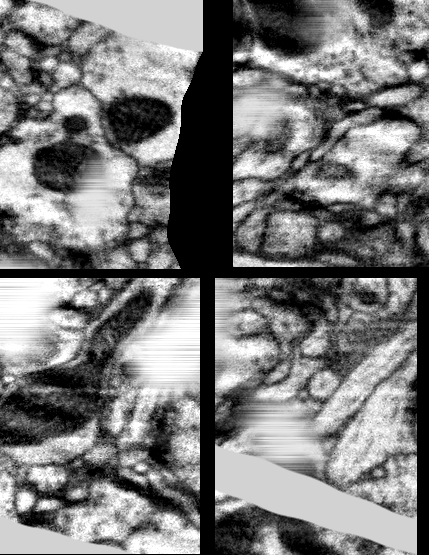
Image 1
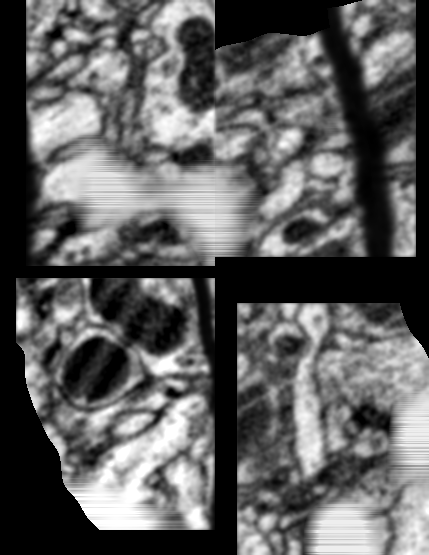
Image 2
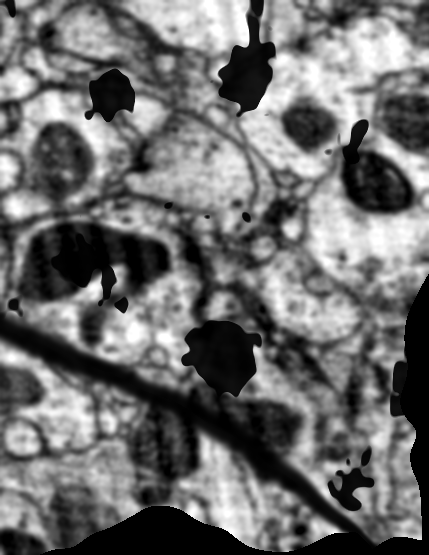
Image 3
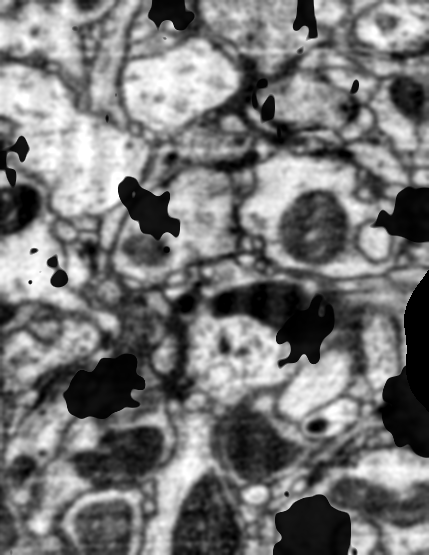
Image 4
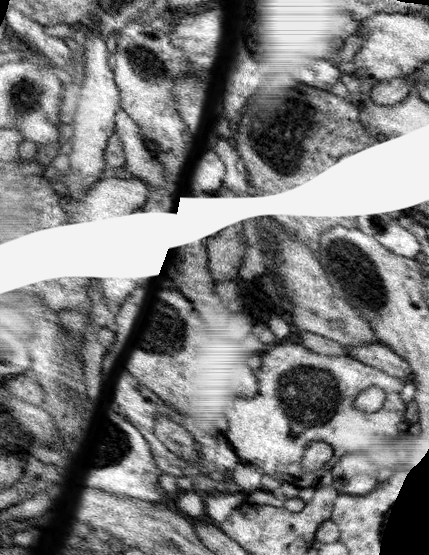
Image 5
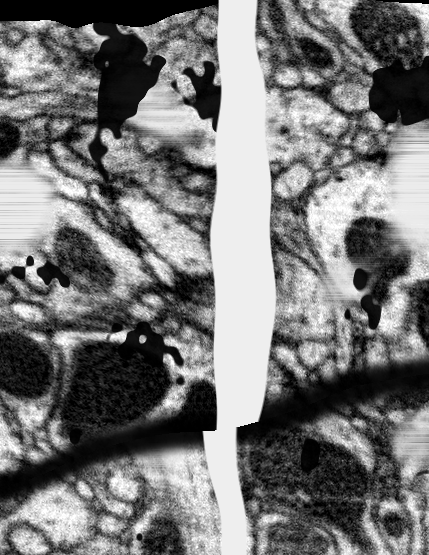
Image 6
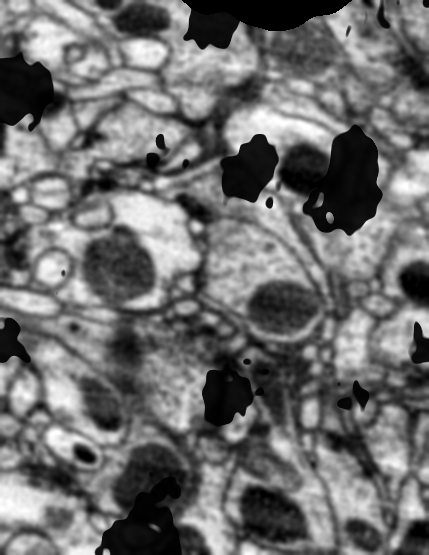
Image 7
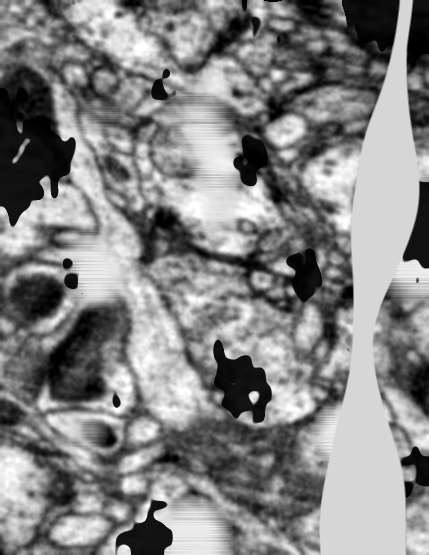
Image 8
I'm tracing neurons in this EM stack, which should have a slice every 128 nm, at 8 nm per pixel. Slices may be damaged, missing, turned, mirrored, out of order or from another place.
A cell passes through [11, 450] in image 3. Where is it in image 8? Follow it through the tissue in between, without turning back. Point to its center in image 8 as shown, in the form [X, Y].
[74, 531]

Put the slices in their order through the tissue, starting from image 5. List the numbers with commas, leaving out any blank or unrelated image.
5, 7, 4, 3, 6, 1, 2, 8

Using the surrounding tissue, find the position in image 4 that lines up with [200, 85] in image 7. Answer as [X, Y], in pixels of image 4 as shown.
[261, 41]

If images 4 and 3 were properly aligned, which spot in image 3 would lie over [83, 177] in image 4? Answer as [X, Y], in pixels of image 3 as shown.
[297, 129]

